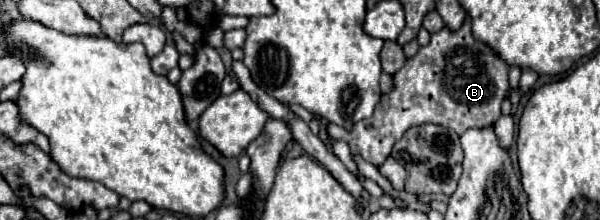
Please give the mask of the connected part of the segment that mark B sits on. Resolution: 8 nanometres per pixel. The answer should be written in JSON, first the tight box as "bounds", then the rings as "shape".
{"bounds":[327,20,509,166],"shape":[[[467,20],[457,32],[443,28],[431,34],[431,42],[421,46],[417,56],[409,58],[405,66],[395,74],[395,86],[389,94],[381,96],[371,118],[355,124],[351,132],[329,124],[327,132],[335,140],[345,140],[351,152],[359,154],[367,162],[381,166],[391,154],[391,148],[407,128],[415,124],[439,124],[451,128],[459,136],[469,128],[487,128],[501,116],[501,102],[509,88],[509,66],[475,40],[471,34],[471,20]]]}

